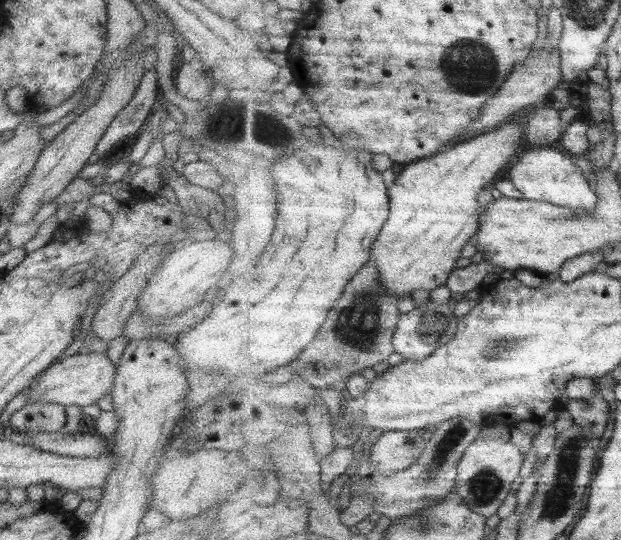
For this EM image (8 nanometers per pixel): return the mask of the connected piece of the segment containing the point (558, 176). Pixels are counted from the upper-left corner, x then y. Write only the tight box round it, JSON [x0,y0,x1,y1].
[511,147,598,213]

